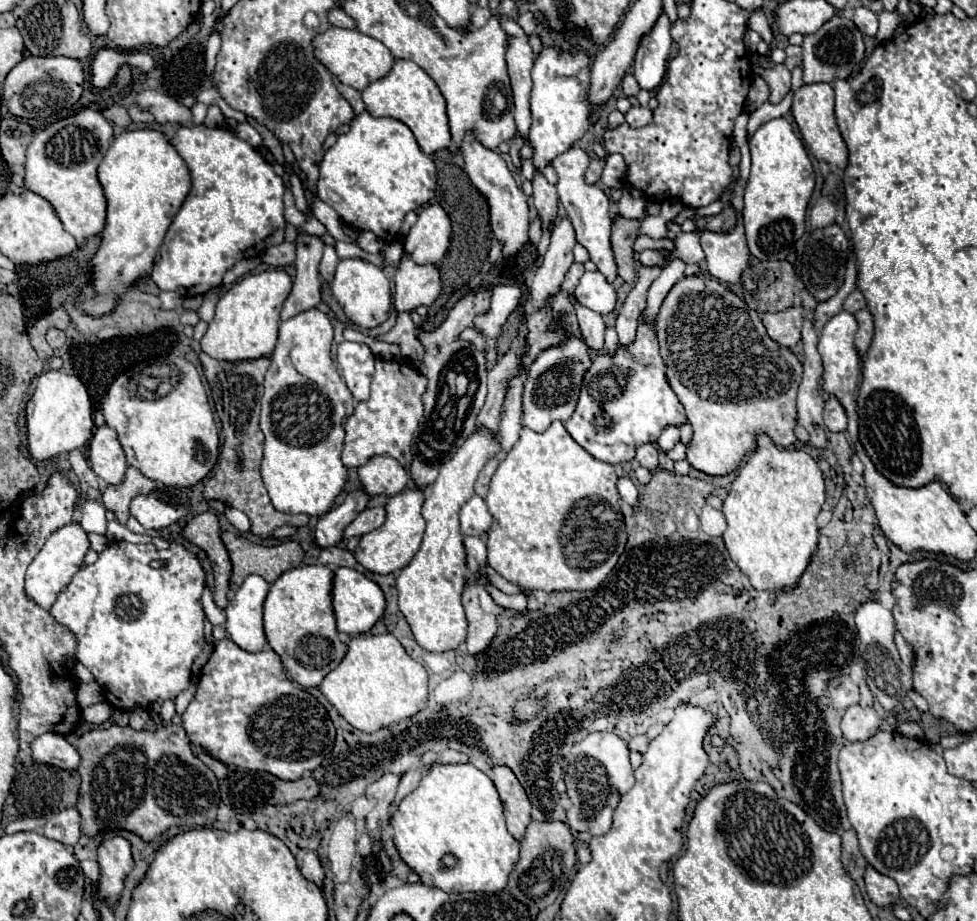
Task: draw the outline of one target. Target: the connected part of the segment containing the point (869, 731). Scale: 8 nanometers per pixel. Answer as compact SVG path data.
M849 706L847 712L843 714L841 730L849 742L863 742L863 740L869 740L873 734L877 734L879 724L881 724L881 718L875 712L875 708Z

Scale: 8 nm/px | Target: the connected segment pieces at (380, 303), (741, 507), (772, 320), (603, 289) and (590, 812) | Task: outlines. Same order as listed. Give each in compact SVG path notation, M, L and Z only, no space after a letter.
M361 258L339 260L335 278L331 282L331 292L339 302L339 306L343 308L343 312L347 314L347 318L359 328L375 328L381 322L385 322L389 316L389 310L391 310L389 280L379 266L367 260L361 260Z
M767 434L755 436L755 452L739 468L727 498L723 500L723 516L727 520L727 530L723 542L733 558L733 562L749 576L753 588L757 590L789 590L797 584L799 576L807 568L815 548L817 548L817 524L815 518L825 502L825 482L817 462L803 450L779 448Z
M791 306L783 312L763 314L763 324L767 334L781 346L793 348L801 340L801 324L803 324L803 308Z
M585 272L575 288L575 298L579 304L587 306L589 310L605 316L613 312L617 304L615 286L611 286L601 272Z
M593 732L585 740L571 746L567 766L563 770L567 796L573 804L567 810L567 826L575 832L587 832L591 836L607 834L613 822L613 810L617 808L617 802L635 784L633 768L629 764L627 742L611 732Z

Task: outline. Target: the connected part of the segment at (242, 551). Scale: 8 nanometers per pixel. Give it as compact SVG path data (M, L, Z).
M223 532L221 540L225 542L225 548L229 550L229 558L233 562L233 574L231 574L231 584L229 584L231 592L235 592L243 584L245 576L249 576L249 574L257 574L257 576L265 578L269 584L273 584L283 572L289 572L289 570L301 566L301 562L303 562L303 550L293 540L285 540L279 544L273 544L273 546L263 546L263 544L247 540L243 534L233 534L233 532Z

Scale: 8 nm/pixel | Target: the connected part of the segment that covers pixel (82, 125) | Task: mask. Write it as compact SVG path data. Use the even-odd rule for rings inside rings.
M91 108L77 112L75 116L63 118L33 136L27 148L25 162L25 188L45 198L63 228L75 236L81 246L89 236L103 230L105 224L105 196L97 182L97 166L111 146L113 128L109 120Z

